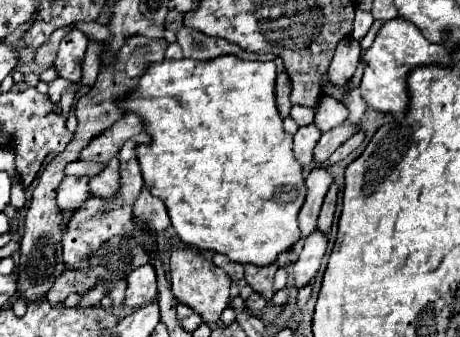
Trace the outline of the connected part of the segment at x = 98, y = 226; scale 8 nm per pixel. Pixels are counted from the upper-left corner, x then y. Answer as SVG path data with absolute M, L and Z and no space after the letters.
M140 133L136 137L132 137L130 141L126 141L118 153L120 159L120 189L116 195L102 199L96 195L90 195L84 205L80 205L78 209L74 209L68 225L64 225L64 235L62 235L62 259L66 267L80 267L84 263L88 263L88 257L92 257L92 253L96 253L96 249L100 249L100 245L104 241L108 241L114 235L124 235L124 237L134 237L136 235L136 225L134 225L134 215L132 215L132 207L136 197L142 191L142 173L140 173L140 165L136 159L136 143L140 141L148 141L146 133Z

